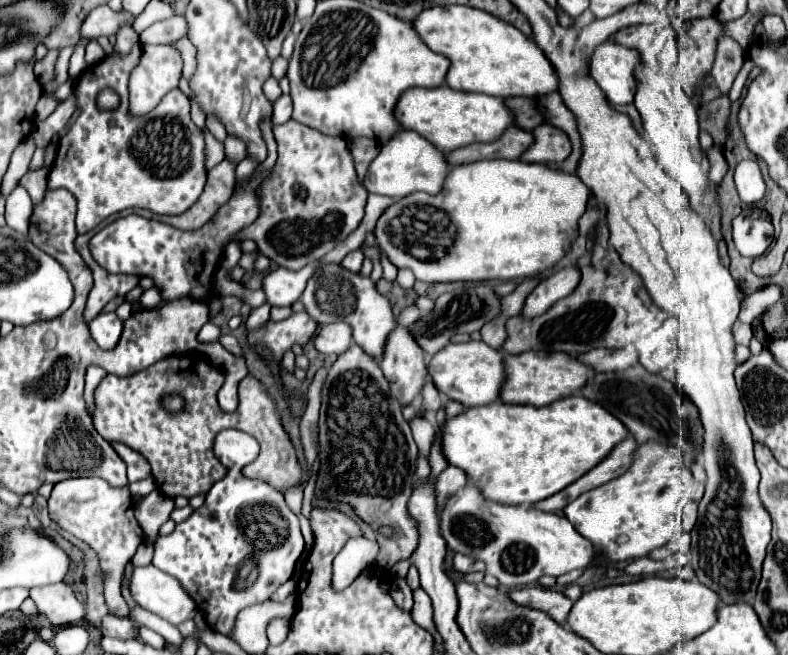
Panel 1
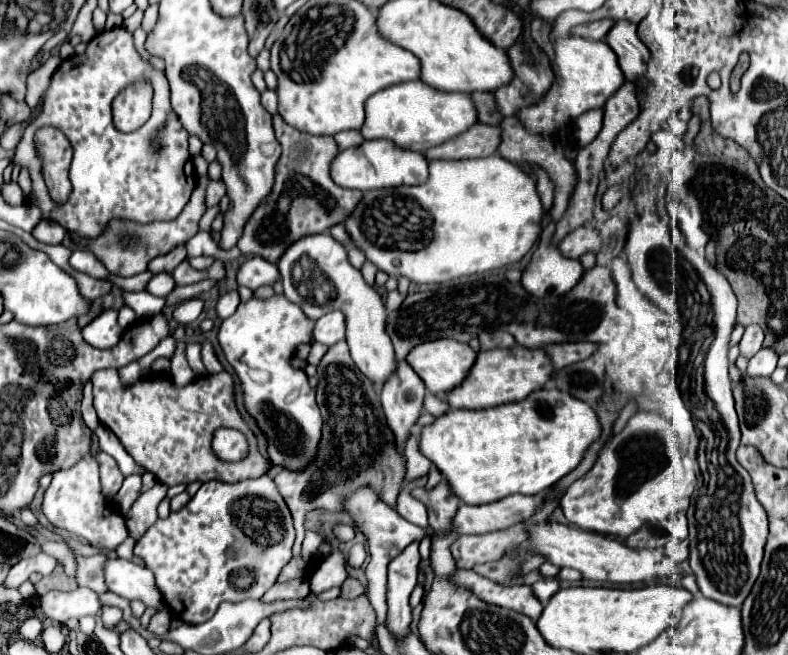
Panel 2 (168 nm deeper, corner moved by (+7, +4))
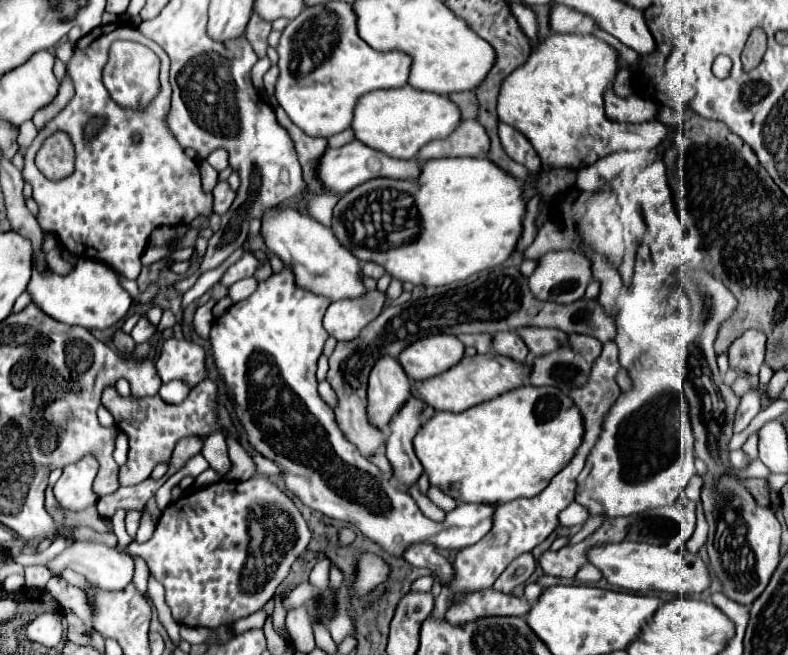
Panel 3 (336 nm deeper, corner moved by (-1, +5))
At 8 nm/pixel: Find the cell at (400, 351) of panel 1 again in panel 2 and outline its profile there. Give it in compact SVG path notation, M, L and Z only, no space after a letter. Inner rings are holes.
M401 360L397 372L385 382L381 390L383 414L389 422L389 428L393 430L393 436L397 438L397 446L405 444L413 432L413 426L423 412L423 398L425 386L421 378L417 378L405 360Z

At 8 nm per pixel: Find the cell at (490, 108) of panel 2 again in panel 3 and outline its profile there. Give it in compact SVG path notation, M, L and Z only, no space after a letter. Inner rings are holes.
M471 91L453 93L453 95L449 95L449 99L461 109L461 117L463 117L463 119L477 119L479 103L477 103L475 93L471 93Z

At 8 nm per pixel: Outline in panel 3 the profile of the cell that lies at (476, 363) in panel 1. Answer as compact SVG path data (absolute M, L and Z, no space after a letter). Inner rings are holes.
M437 335L415 341L397 359L413 381L437 377L455 367L465 357L465 345L453 335Z

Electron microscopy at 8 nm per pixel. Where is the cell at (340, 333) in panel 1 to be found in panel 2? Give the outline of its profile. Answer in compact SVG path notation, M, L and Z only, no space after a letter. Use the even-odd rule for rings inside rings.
M339 310L327 312L325 316L321 316L315 324L313 336L317 342L333 346L341 340L345 340L345 316Z

